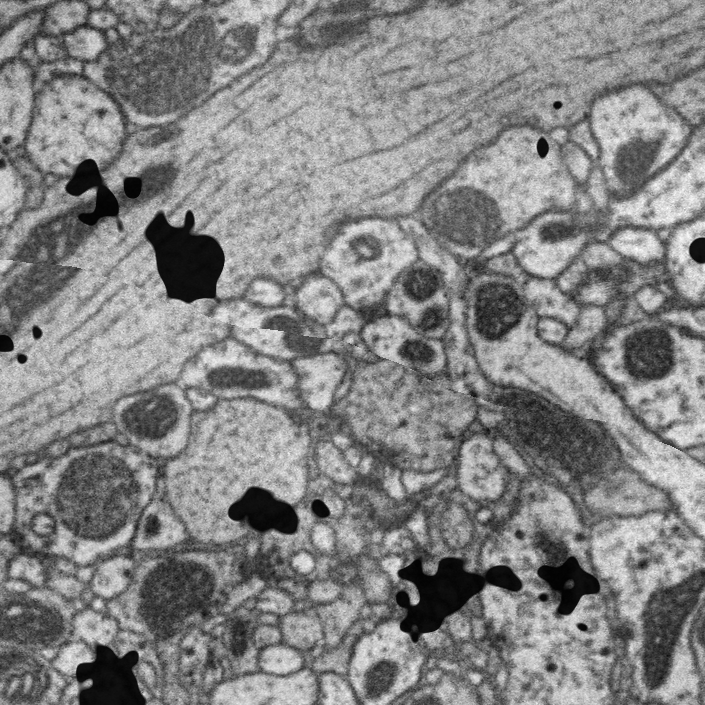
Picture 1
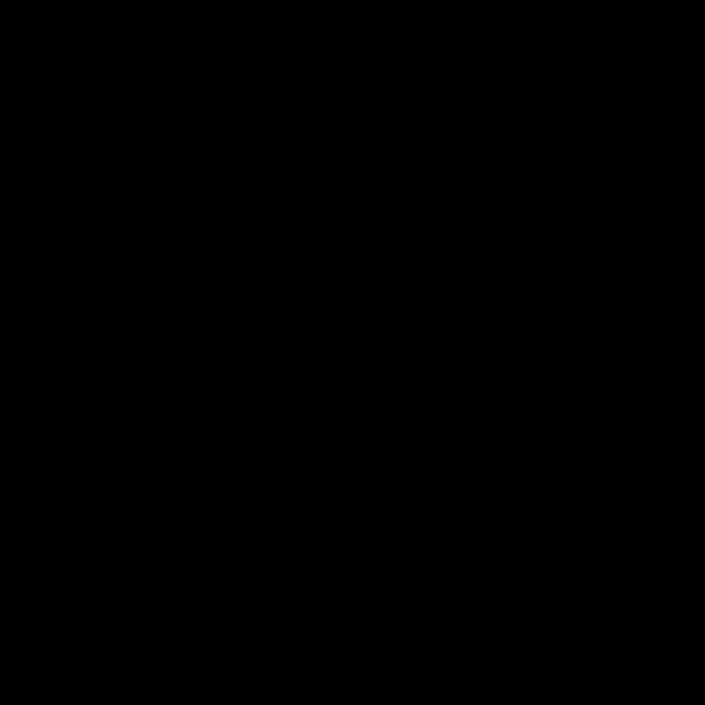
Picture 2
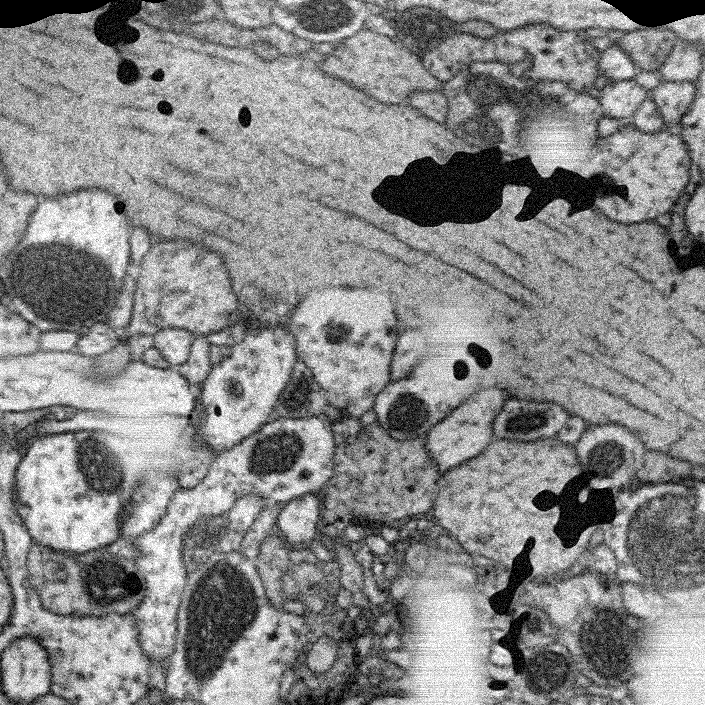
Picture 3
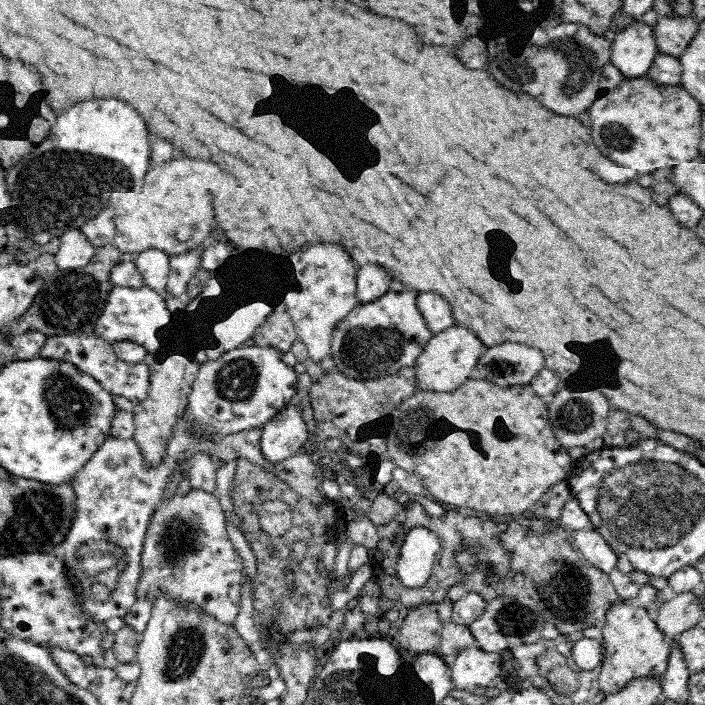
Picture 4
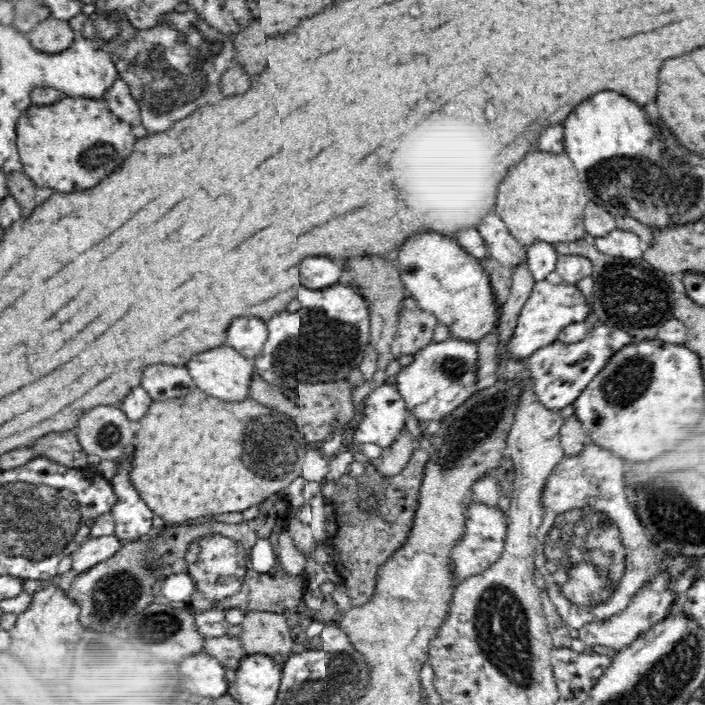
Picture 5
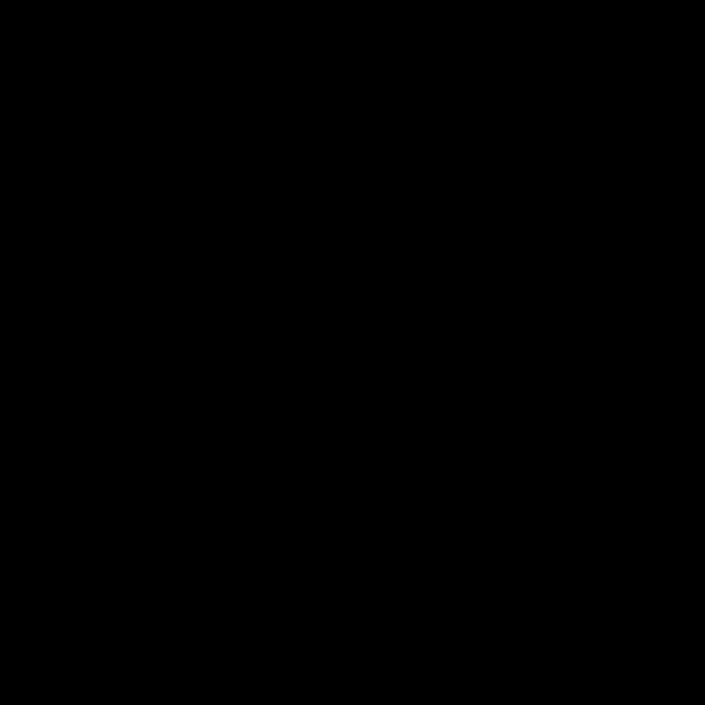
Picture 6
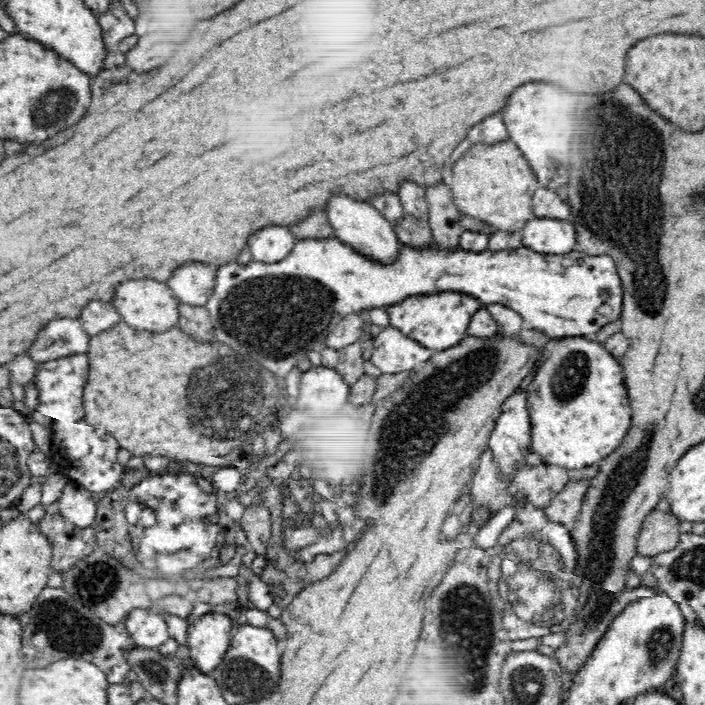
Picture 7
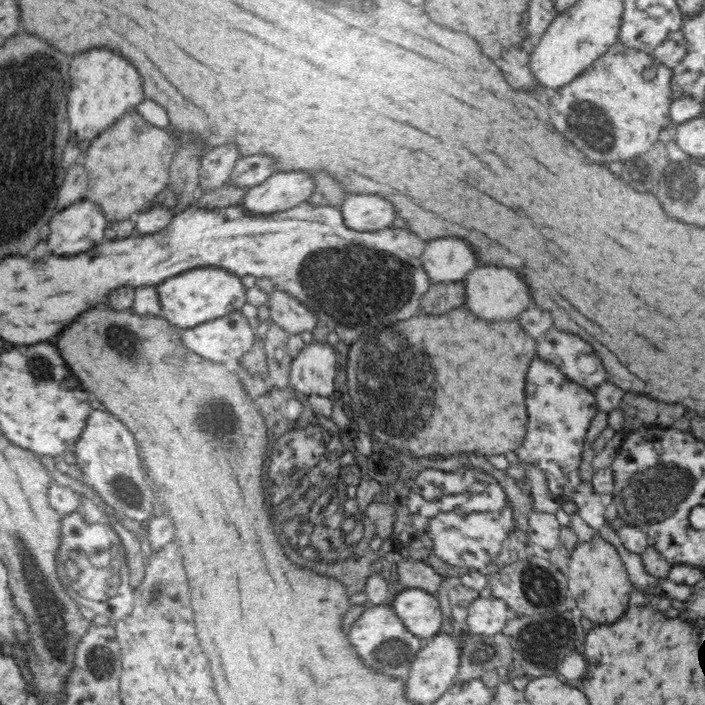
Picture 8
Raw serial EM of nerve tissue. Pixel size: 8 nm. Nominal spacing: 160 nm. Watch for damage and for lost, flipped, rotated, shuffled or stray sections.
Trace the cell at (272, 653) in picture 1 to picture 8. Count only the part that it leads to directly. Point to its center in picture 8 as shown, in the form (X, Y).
(486, 616)

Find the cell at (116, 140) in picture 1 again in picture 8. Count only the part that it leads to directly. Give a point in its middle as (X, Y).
(616, 111)

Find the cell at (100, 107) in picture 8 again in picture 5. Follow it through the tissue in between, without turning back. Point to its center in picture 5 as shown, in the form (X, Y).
(616, 154)

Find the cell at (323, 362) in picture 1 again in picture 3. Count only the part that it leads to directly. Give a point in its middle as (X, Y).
(467, 430)

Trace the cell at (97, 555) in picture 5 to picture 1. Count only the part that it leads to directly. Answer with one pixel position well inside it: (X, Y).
(112, 576)

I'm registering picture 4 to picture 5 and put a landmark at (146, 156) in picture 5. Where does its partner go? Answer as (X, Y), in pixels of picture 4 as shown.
(578, 139)

